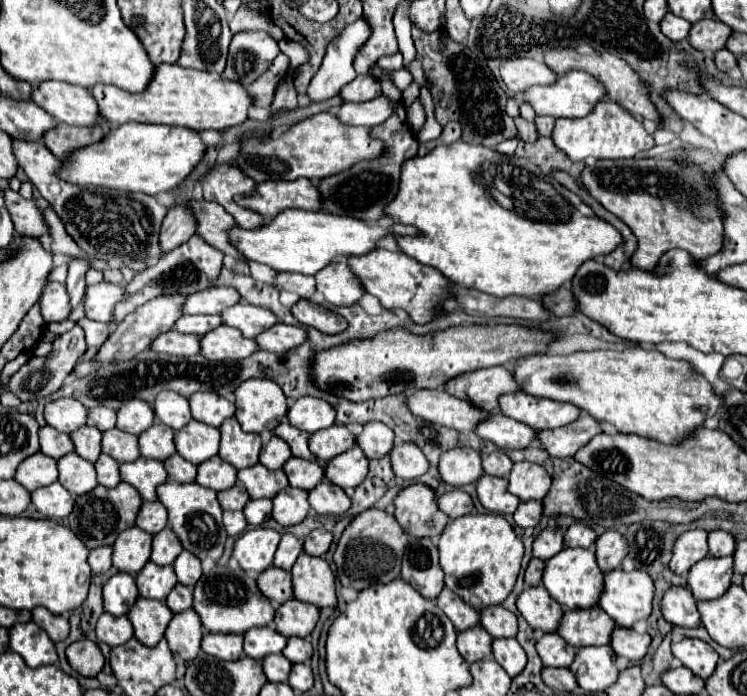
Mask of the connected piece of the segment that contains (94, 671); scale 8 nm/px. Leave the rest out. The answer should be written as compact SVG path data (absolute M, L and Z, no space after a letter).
M80 639L80 641L72 643L66 649L66 657L68 657L68 663L72 665L72 669L84 677L96 677L104 667L102 651L98 649L96 643L92 643L88 639Z

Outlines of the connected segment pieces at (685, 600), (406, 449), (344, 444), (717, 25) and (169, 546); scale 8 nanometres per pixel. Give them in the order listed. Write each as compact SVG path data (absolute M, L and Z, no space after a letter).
M670 587L660 601L662 617L678 627L698 627L700 617L696 609L696 599L688 587Z
M398 443L390 451L390 461L392 461L392 471L398 479L412 481L418 479L428 471L426 457L422 455L422 449L414 443Z
M332 425L322 431L314 431L310 435L308 445L310 445L310 453L316 459L330 461L338 453L344 453L350 447L354 447L354 439L356 437L344 425Z
M702 19L692 25L688 41L698 51L718 51L724 49L726 39L730 37L730 27L718 19Z
M164 527L152 537L152 555L150 561L156 565L172 565L174 559L182 553L182 545L170 527Z

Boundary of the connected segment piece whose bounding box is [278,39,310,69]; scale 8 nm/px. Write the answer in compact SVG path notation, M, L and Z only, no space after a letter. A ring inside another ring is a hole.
M282 39L278 45L280 45L280 51L282 51L282 53L286 53L286 55L290 57L290 63L292 63L292 67L294 67L294 69L298 69L300 65L308 63L310 55L308 55L308 51L306 51L300 43L290 41L290 39Z

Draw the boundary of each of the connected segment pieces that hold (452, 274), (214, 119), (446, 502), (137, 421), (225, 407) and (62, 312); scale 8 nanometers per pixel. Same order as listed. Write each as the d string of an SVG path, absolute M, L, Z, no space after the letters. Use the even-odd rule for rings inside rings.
M464 141L440 145L424 157L408 159L402 165L400 191L386 207L386 215L396 223L410 223L426 231L426 239L396 239L406 255L442 271L456 285L502 299L510 295L530 299L550 295L572 281L582 263L604 257L624 243L616 227L600 219L578 195L562 187L554 177L544 175L528 159L506 157L494 149ZM502 199L512 199L512 207L504 207Z
M158 65L150 87L142 95L130 95L118 87L98 85L92 89L94 99L98 101L100 115L114 127L124 125L128 121L136 123L164 123L188 127L194 131L204 129L228 129L232 125L240 125L248 119L248 107L254 103L250 93L236 81L224 81L218 73L184 69L178 65Z
M448 491L448 493L442 493L438 497L438 507L440 511L444 511L450 519L454 517L462 517L462 515L468 515L474 511L474 505L472 505L472 499L468 493L464 491Z
M132 399L130 403L124 403L118 411L118 421L116 427L120 431L132 433L132 435L140 435L142 431L146 431L146 427L150 427L154 423L154 411L148 403L142 403L138 399Z
M194 393L188 397L192 419L220 427L224 419L234 417L234 403L216 393Z
M48 283L42 297L40 297L40 307L42 307L42 315L44 319L50 321L68 321L72 305L70 305L70 297L66 291L64 283Z

